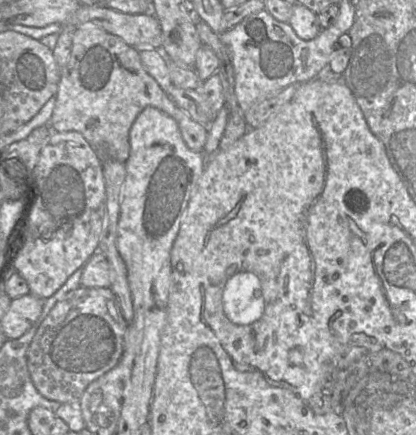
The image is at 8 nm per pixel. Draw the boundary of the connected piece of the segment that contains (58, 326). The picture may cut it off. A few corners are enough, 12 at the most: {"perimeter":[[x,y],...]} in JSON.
{"perimeter":[[80,286],[27,350],[38,392],[79,401],[120,362],[110,287]]}

